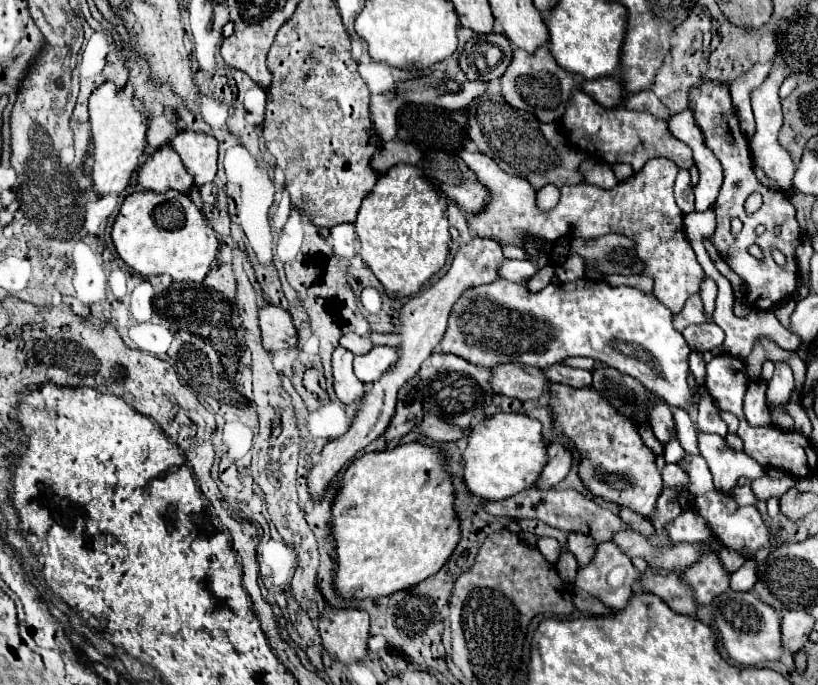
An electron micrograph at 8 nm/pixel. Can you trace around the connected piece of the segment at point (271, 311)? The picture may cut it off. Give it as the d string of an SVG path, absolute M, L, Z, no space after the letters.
M264 305L260 309L260 329L262 345L268 351L292 349L298 345L298 331L286 309L280 309L276 305Z

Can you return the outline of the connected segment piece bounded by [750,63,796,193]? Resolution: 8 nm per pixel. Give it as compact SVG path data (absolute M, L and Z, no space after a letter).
M774 63L774 67L770 69L768 77L764 79L764 83L754 89L750 93L752 99L752 109L754 109L754 117L756 117L756 135L750 141L750 151L754 157L754 163L758 167L762 167L766 171L766 175L776 181L780 185L782 191L792 191L792 177L794 177L794 163L790 153L778 143L778 131L782 127L782 109L780 109L780 97L778 97L778 89L782 85L782 81L788 77L790 69L784 63Z

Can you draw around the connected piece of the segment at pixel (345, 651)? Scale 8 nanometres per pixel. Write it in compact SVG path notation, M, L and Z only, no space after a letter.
M324 605L318 617L324 649L342 663L356 663L366 655L368 613L362 609L338 609Z

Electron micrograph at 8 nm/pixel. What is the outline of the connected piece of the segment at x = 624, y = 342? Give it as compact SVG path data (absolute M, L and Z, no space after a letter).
M496 279L494 283L470 287L458 299L458 305L450 311L448 331L440 341L444 353L454 353L478 367L494 367L502 363L526 363L546 369L562 357L582 355L598 359L610 367L616 367L636 379L640 379L654 395L662 397L670 407L692 411L694 391L688 387L688 355L690 347L682 333L672 327L672 311L662 305L652 293L634 287L612 287L606 281L576 279L570 283L548 285L538 293L528 291L526 283L510 283Z

